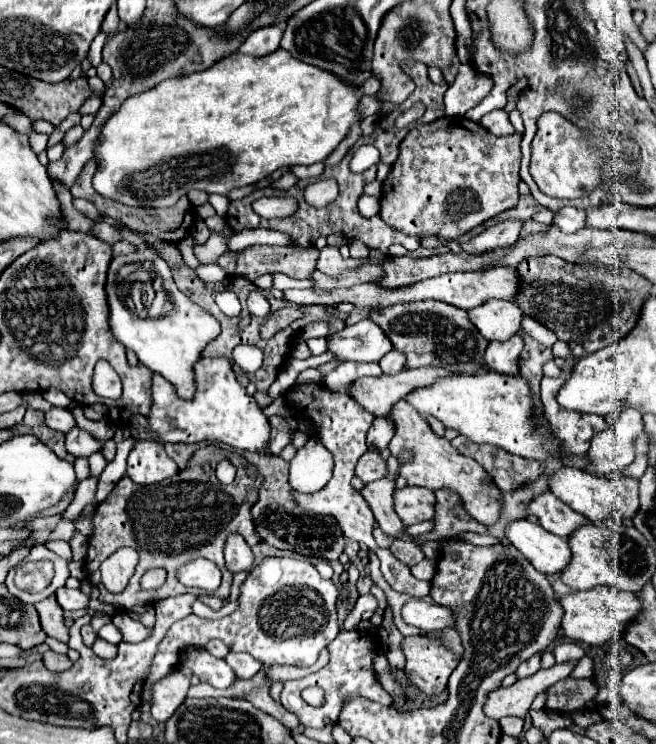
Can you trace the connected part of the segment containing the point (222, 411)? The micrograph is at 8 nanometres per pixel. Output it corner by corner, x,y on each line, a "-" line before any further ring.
200,358
194,364
194,384
194,398
184,400
176,396
176,388
166,378
156,372
152,374
152,408
146,418
150,430
158,432
162,442
220,442
250,452
266,452
266,442
270,438
268,418
262,414
254,398
236,382
230,360

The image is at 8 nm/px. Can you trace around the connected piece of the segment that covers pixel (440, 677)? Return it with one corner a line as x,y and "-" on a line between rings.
424,634
406,636
402,640
402,652
406,658
404,678
424,694
440,694
458,664
458,658
440,640

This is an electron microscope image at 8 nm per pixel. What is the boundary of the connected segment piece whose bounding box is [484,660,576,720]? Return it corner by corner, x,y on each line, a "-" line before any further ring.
576,660
554,664
548,670
538,670
528,678
520,678
516,684
508,688
492,690
484,700
484,714
494,720
500,720
504,716
524,716
532,700
550,684
568,678
574,666
576,666

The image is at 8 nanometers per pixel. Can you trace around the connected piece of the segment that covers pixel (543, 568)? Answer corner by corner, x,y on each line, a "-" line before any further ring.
526,518
510,520
506,524
506,538
542,574
562,572
562,568
566,568
570,562
566,540
546,532
540,524
532,524

